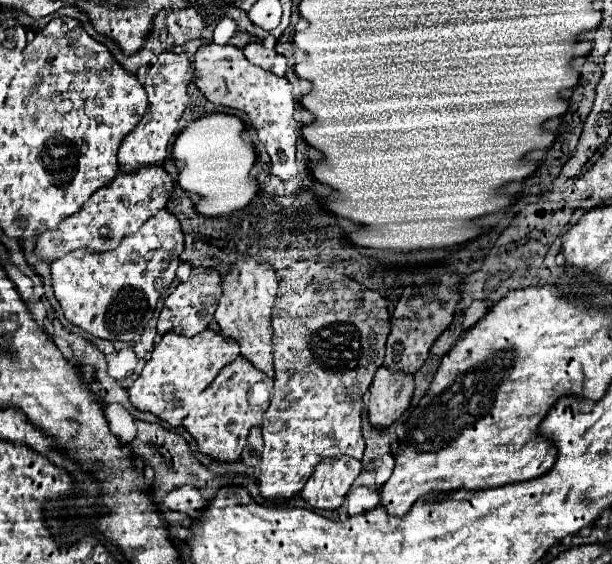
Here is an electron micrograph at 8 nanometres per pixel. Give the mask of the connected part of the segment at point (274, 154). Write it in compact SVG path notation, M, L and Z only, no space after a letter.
M209 42L205 46L201 46L195 56L193 56L193 80L197 84L197 88L205 94L205 98L213 104L221 104L221 106L229 106L229 108L237 108L237 110L243 110L253 128L257 130L257 136L259 140L265 144L265 150L269 152L271 156L271 170L277 174L281 172L289 172L287 170L287 162L293 162L295 158L295 150L297 150L297 138L301 136L301 122L297 122L293 116L295 116L295 98L291 94L291 82L287 78L279 78L267 70L261 70L259 66L251 64L245 56L243 56L243 50L237 48L237 46L231 46L231 44L215 44L215 42Z

